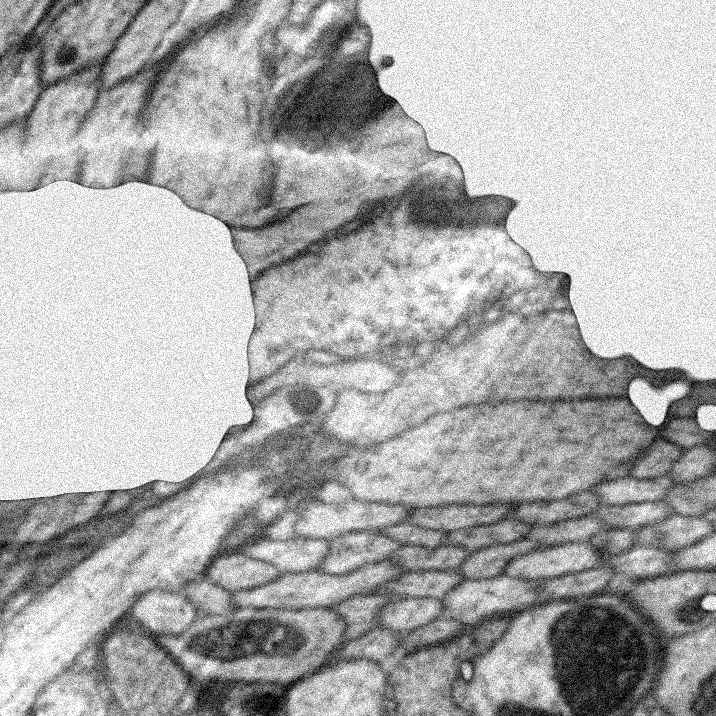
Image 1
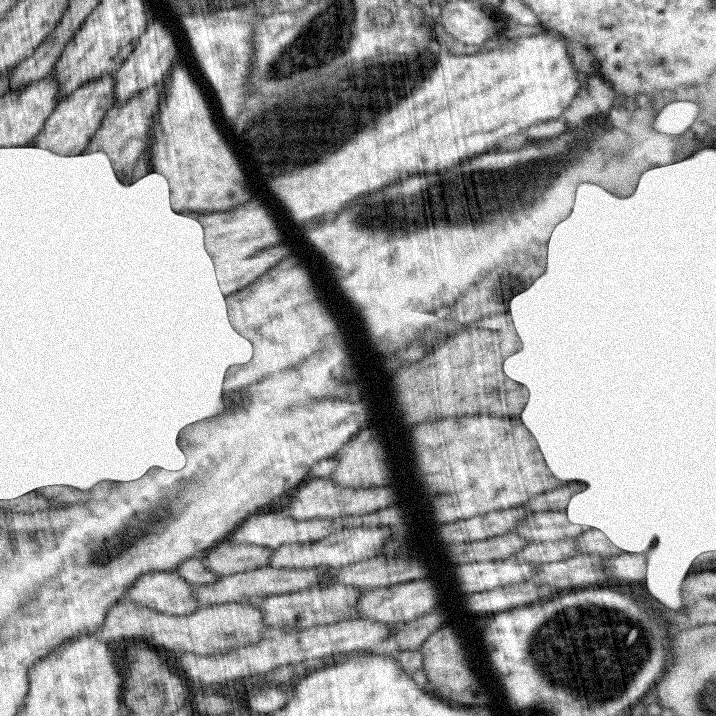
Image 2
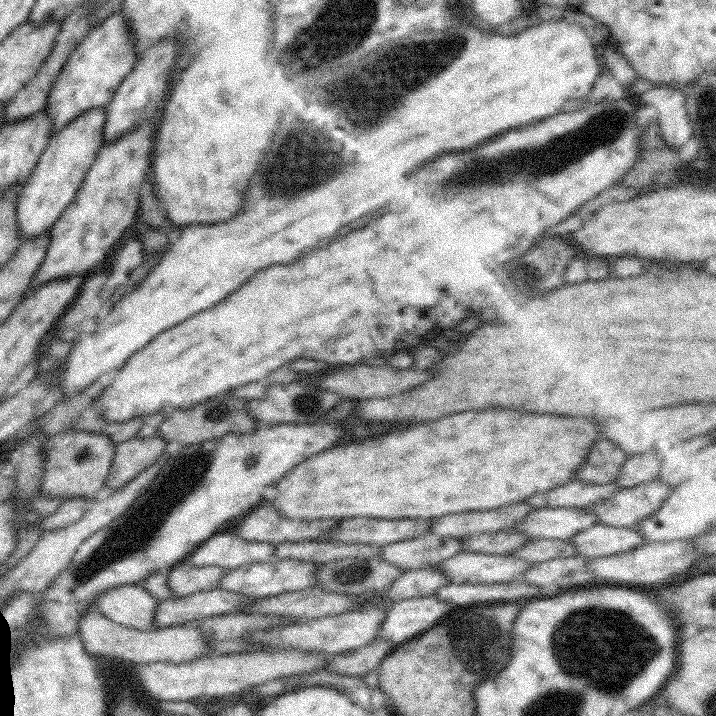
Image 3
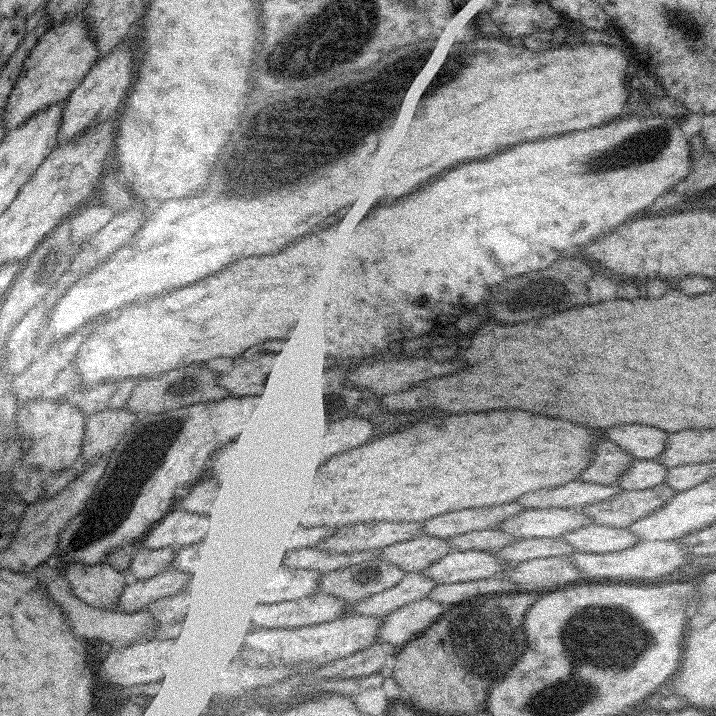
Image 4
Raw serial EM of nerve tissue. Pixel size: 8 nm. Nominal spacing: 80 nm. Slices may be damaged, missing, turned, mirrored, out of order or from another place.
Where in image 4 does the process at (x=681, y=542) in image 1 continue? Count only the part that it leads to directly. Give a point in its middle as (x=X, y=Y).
(x=593, y=538)

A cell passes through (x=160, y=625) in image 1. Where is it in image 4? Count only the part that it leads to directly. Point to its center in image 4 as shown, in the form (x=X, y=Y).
(x=102, y=588)

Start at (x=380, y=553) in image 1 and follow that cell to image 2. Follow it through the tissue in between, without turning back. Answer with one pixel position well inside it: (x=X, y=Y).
(x=348, y=546)

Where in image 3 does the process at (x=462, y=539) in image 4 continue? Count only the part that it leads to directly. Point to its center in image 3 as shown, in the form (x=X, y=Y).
(x=489, y=543)

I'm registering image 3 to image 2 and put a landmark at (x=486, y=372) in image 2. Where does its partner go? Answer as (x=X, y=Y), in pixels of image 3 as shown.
(x=506, y=368)

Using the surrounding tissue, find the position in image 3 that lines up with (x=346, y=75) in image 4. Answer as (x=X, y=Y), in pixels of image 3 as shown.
(x=342, y=70)

